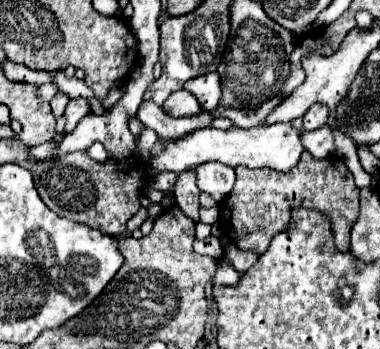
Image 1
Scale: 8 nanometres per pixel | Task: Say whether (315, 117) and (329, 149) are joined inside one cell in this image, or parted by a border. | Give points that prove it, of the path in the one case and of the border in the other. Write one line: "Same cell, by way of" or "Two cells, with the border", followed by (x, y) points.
Two cells, with the border (303, 131), (309, 132), (312, 130), (316, 130), (316, 128), (321, 128), (322, 126), (324, 126), (324, 124), (327, 123)

